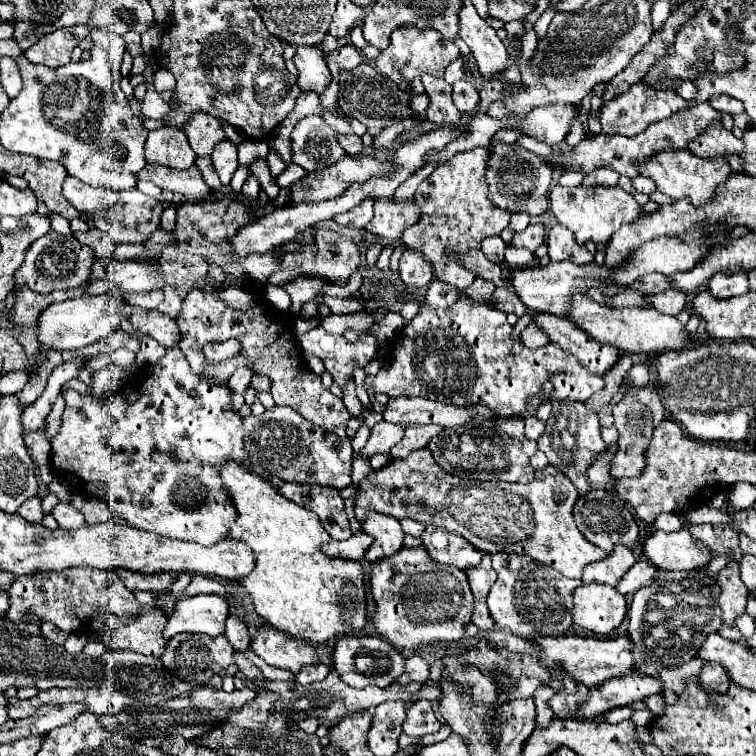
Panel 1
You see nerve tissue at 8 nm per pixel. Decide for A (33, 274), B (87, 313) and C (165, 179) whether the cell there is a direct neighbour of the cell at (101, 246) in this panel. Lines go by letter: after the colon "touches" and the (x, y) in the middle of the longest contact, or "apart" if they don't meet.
A: touches (84, 244)
B: apart
C: apart

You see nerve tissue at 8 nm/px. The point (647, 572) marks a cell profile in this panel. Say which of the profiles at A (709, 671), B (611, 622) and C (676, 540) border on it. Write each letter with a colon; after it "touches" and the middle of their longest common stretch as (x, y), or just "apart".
A: apart
B: touches (619, 592)
C: touches (649, 562)

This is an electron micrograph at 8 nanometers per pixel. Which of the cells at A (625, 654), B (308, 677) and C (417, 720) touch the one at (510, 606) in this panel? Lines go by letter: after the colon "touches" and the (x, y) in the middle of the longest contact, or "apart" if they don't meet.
A: touches (550, 636)
B: apart
C: apart

